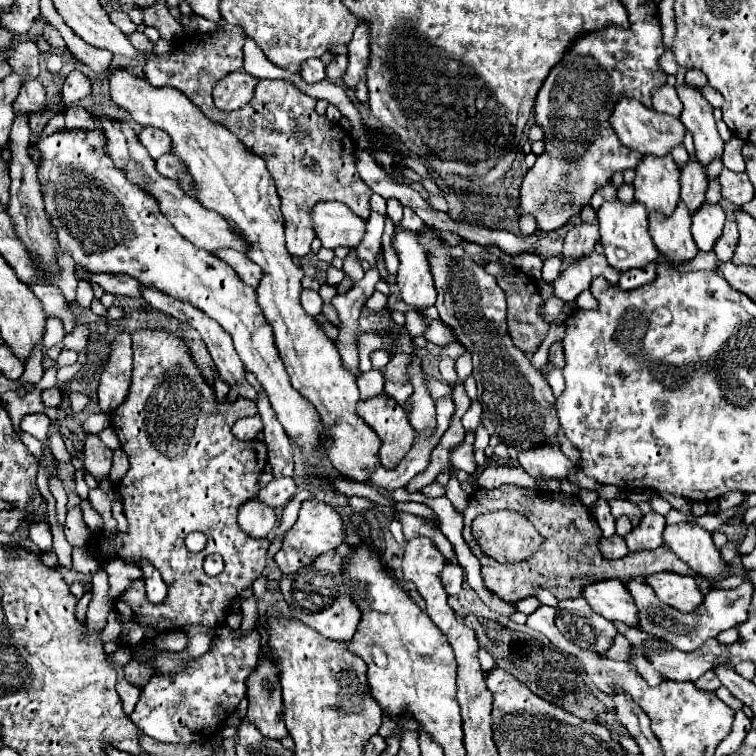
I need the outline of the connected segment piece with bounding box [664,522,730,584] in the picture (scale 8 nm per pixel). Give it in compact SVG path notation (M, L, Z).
M682 522L666 526L664 544L710 584L730 576L730 562L722 558L712 534L696 524Z

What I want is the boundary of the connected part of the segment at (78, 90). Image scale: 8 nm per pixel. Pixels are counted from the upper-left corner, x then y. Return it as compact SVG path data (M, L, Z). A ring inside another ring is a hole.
M72 70L66 78L64 78L64 86L62 86L62 104L70 106L74 104L76 100L82 100L82 98L88 98L92 94L92 84L90 80L78 72L78 70Z

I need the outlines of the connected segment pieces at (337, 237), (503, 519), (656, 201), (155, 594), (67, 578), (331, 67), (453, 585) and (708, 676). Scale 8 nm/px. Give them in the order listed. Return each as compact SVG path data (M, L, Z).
M318 202L312 208L312 226L324 248L356 248L366 234L366 220L342 202Z
M500 510L478 516L472 523L472 532L480 548L498 562L520 562L538 550L542 538L525 516L513 510Z
M672 154L644 156L636 166L634 190L634 198L648 210L670 214L680 200L680 168Z
M144 566L144 582L146 582L148 600L162 602L162 598L166 596L166 582L156 570L152 570L152 566Z
M60 564L56 565L56 569L62 574L64 581L68 585L71 585L75 581L80 582L82 584L84 582L90 582L90 578L88 578L88 576L84 576L83 574L80 574L74 570L68 570L62 567Z
M342 54L342 56L338 56L334 62L330 62L330 64L326 66L326 70L328 70L328 80L332 80L332 82L342 80L346 68L348 68L348 54Z
M448 564L448 566L444 566L442 576L444 576L444 586L446 586L448 594L458 596L460 590L462 590L462 582L466 578L464 568L460 564Z
M712 670L706 672L704 676L700 676L696 682L694 682L694 686L698 688L698 690L706 690L706 692L714 692L714 690L718 690L718 686L720 686L720 682L718 682L718 678L716 678L716 674Z

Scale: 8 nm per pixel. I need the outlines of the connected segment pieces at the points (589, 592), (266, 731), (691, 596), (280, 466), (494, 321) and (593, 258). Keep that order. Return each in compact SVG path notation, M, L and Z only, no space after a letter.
M602 580L586 584L582 596L588 600L590 608L608 618L610 622L624 622L628 626L638 626L638 610L632 596L624 590L620 580Z
M270 648L266 650L266 662L256 666L252 678L248 678L248 712L246 720L254 724L264 736L282 740L288 730L282 720L282 692L276 666L272 666Z
M660 572L646 578L646 584L654 588L654 592L668 602L670 606L682 612L694 612L702 606L704 594L692 576L680 576L674 572Z
M258 394L258 414L264 422L264 436L268 448L268 462L272 464L274 476L292 476L294 462L292 462L292 442L286 436L284 428L280 426L266 394Z
M420 232L420 244L426 246L426 254L430 260L434 286L438 290L436 308L440 314L440 320L450 326L458 338L460 344L464 344L474 360L472 376L478 384L478 400L482 404L482 424L488 430L488 434L498 436L502 442L506 442L514 454L528 452L538 446L542 446L546 440L558 440L558 414L556 414L556 398L552 394L552 388L548 386L544 374L532 366L528 356L518 350L512 344L512 338L508 334L506 326L506 294L498 286L496 278L490 276L482 264L476 264L472 258L450 258L440 246L436 232Z
M588 252L582 258L576 258L568 264L568 268L554 280L554 294L560 300L576 300L576 296L590 288L590 282L596 276L604 276L608 282L618 284L618 270L608 266L604 254Z

